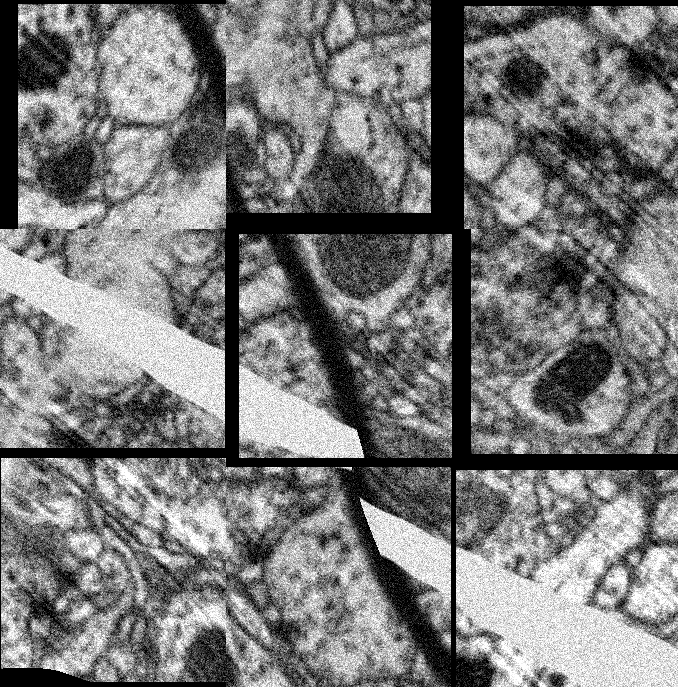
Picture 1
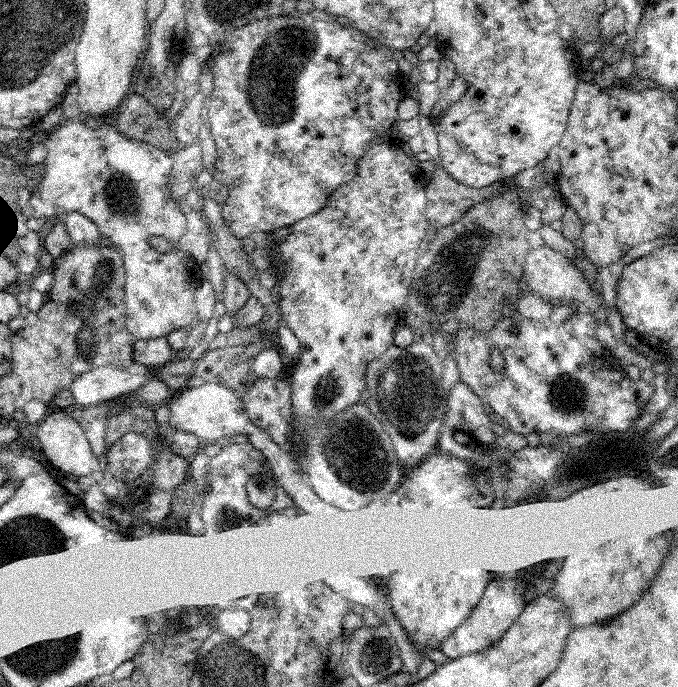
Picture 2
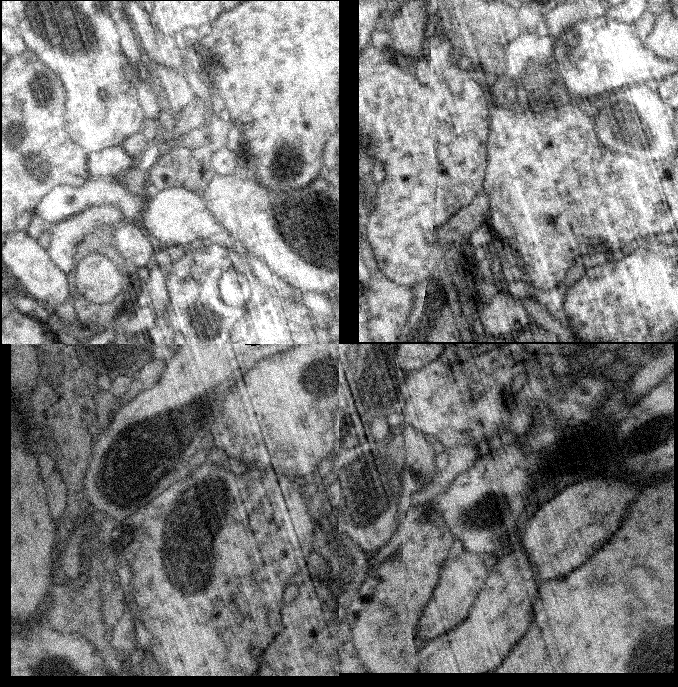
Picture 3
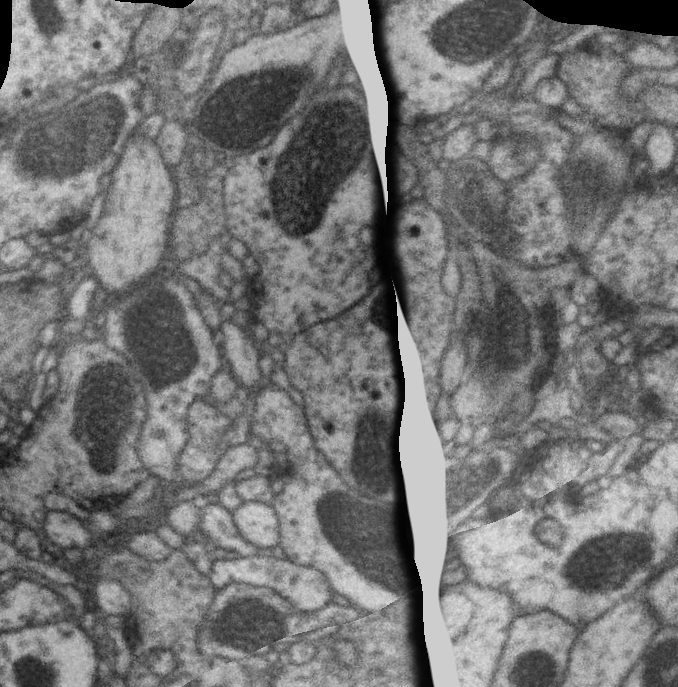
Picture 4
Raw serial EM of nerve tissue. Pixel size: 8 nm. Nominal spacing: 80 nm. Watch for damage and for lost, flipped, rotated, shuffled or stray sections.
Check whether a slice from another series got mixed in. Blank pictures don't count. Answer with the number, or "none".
1

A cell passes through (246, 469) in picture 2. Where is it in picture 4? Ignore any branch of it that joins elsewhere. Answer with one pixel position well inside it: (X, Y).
(249, 623)

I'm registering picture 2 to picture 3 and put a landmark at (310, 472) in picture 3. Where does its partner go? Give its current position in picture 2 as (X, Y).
(410, 42)

